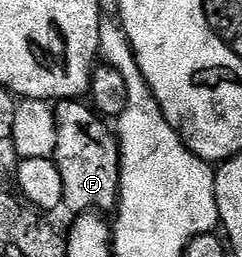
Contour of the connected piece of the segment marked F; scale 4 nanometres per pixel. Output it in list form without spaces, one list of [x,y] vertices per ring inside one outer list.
[[[79,99],[58,100],[54,104],[54,109],[57,123],[57,149],[53,158],[57,165],[57,173],[61,173],[63,207],[71,210],[71,213],[114,212],[119,202],[119,141],[116,132],[114,130],[111,132],[107,128],[108,120],[98,114],[94,107]]]

